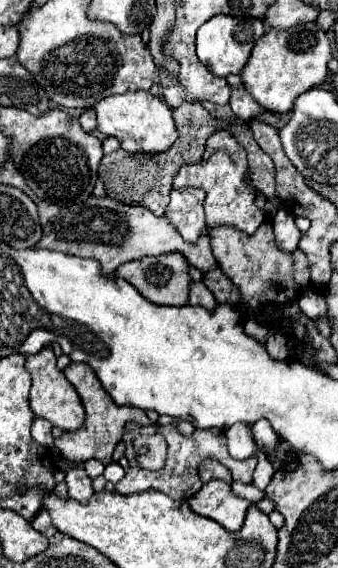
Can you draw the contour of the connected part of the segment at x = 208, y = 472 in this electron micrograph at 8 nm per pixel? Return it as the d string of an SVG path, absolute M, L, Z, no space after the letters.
M205 459L205 461L199 465L199 477L201 477L203 483L207 483L207 481L211 481L211 479L221 479L221 481L225 481L225 483L231 483L231 481L233 481L233 479L231 479L231 473L229 473L221 463L217 463L217 461L213 461L213 459Z

